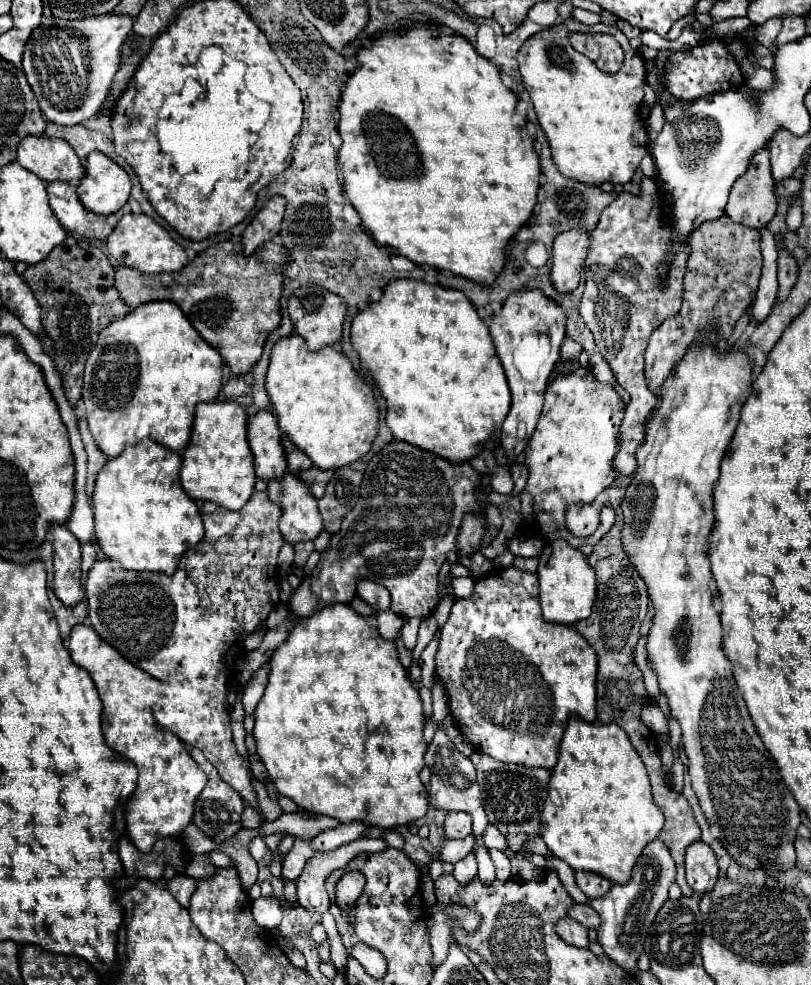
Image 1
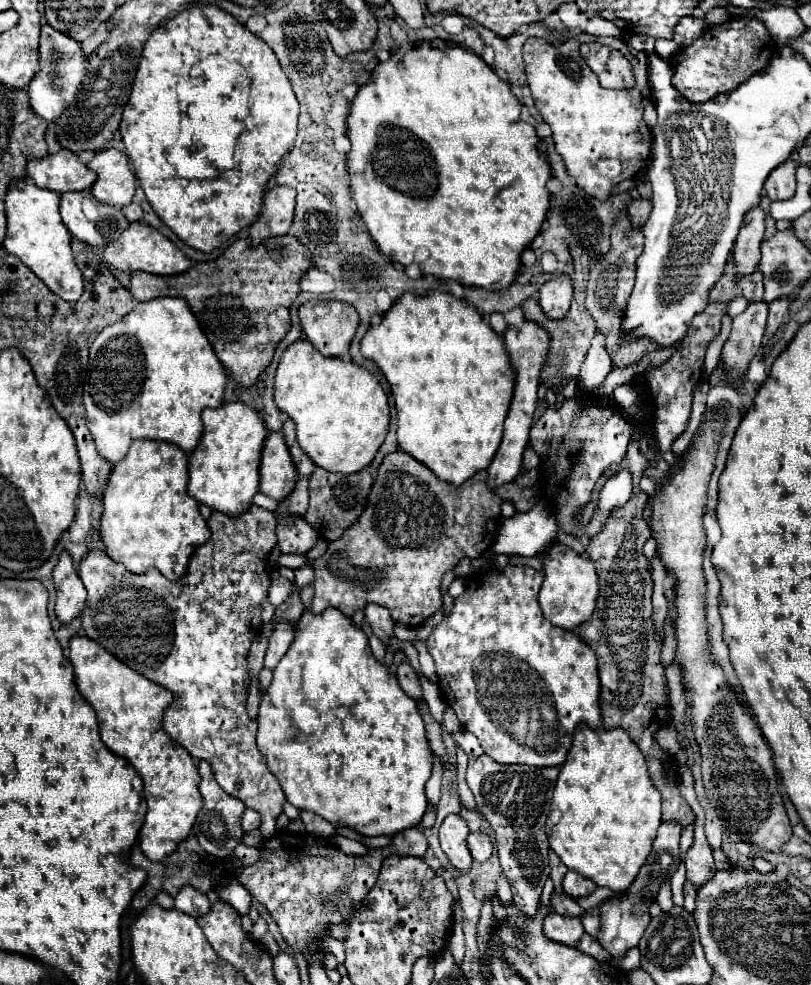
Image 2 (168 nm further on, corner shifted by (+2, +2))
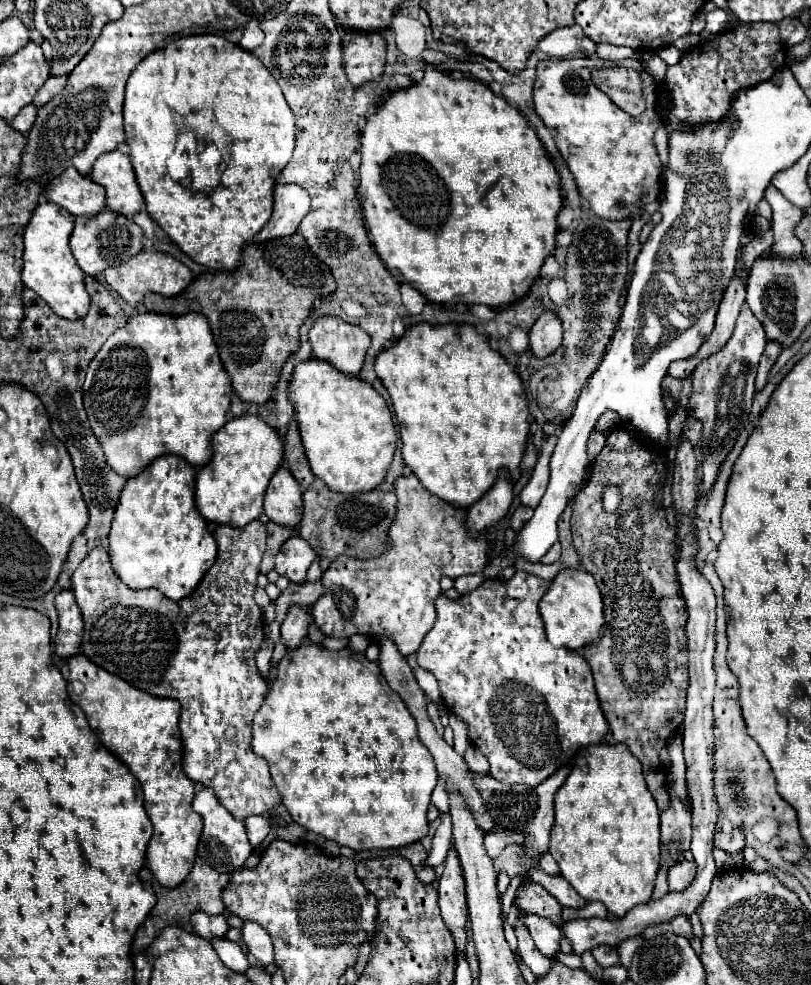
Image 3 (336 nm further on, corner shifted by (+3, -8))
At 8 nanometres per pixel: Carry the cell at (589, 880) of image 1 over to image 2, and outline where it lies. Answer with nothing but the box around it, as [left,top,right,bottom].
[563,870,595,898]

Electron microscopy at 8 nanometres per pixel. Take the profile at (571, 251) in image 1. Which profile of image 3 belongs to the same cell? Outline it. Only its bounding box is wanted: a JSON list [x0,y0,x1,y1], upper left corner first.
[528,312,562,358]

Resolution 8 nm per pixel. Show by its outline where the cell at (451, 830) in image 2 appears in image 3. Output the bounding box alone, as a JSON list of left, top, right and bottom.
[438,848,468,954]

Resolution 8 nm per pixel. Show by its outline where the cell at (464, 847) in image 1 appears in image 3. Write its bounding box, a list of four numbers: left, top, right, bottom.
[484,830,524,858]

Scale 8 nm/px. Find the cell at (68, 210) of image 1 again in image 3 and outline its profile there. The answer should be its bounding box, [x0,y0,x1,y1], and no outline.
[70,210,144,276]

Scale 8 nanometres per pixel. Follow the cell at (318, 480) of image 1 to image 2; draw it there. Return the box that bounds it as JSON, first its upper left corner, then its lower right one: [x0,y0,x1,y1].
[275,478,307,516]

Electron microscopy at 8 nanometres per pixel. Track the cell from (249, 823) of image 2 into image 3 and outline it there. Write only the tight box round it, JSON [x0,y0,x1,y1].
[244,816,270,848]

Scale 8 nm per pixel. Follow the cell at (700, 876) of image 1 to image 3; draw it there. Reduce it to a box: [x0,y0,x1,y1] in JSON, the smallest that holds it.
[668,860,696,892]

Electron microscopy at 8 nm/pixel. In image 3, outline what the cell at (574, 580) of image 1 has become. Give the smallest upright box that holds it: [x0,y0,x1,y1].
[540,570,604,650]

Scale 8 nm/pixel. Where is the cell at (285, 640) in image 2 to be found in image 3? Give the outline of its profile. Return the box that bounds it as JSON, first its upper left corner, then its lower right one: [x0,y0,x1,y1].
[282,606,312,650]

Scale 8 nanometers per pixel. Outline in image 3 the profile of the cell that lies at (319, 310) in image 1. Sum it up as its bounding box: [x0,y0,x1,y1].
[310,316,370,376]

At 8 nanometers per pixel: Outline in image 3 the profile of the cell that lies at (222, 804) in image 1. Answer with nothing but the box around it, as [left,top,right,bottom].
[192,788,252,874]

